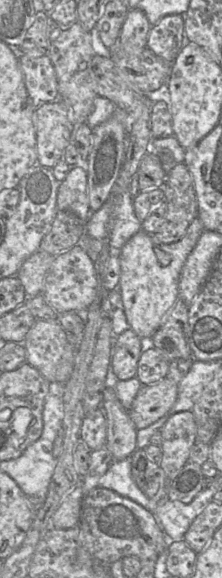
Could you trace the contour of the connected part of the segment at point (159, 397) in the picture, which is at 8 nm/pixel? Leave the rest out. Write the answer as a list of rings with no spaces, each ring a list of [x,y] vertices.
[[[165,377],[155,383],[142,385],[129,416],[137,429],[150,426],[166,415],[178,397],[178,384]]]

